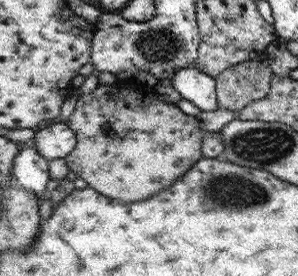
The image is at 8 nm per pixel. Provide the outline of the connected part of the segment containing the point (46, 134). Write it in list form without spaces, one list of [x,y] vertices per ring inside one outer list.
[[[66,122],[54,123],[35,130],[37,150],[47,160],[68,157],[77,146],[77,133]]]

